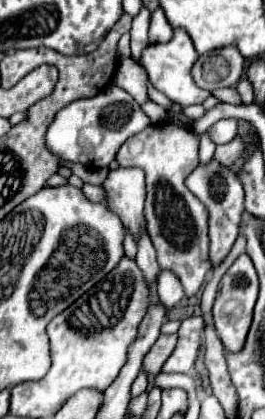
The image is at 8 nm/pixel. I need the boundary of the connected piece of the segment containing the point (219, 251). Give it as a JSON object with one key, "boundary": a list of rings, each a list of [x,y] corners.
{"boundary":[[[209,162],[207,166],[195,168],[185,184],[203,202],[203,206],[209,212],[209,260],[215,268],[225,260],[233,242],[239,236],[239,220],[241,220],[241,212],[245,210],[241,182],[237,180],[237,172],[231,172],[229,168],[221,168],[217,162]]]}

